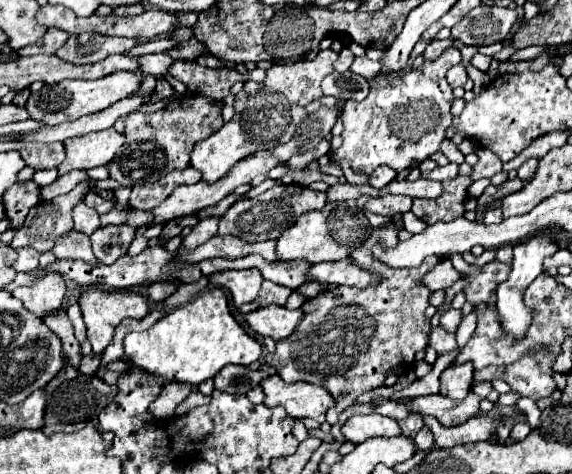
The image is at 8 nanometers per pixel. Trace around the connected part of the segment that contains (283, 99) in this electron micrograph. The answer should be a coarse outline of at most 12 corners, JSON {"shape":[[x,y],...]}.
{"shape":[[338,54],[268,68],[244,82],[234,118],[196,144],[206,184],[272,150],[324,96]]}

